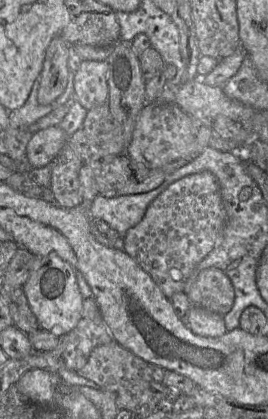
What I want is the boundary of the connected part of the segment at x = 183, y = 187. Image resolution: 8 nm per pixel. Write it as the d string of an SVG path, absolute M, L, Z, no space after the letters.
M209 171L183 177L167 186L149 205L143 219L123 239L123 251L150 275L164 295L171 297L187 290L196 266L213 250L225 225L226 213L217 178Z

